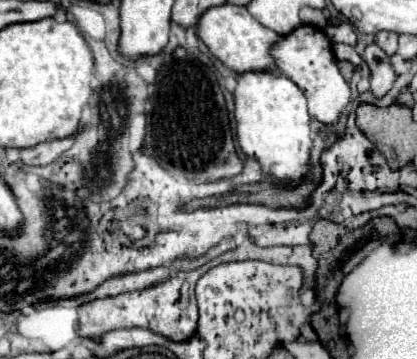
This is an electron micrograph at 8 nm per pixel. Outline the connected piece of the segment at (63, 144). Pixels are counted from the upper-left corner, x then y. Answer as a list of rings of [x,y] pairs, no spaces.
[[[75,136],[53,140],[53,142],[43,142],[33,148],[25,148],[21,150],[21,162],[27,166],[47,166],[53,160],[57,160],[65,150],[69,150],[69,146],[73,146],[73,138]]]

